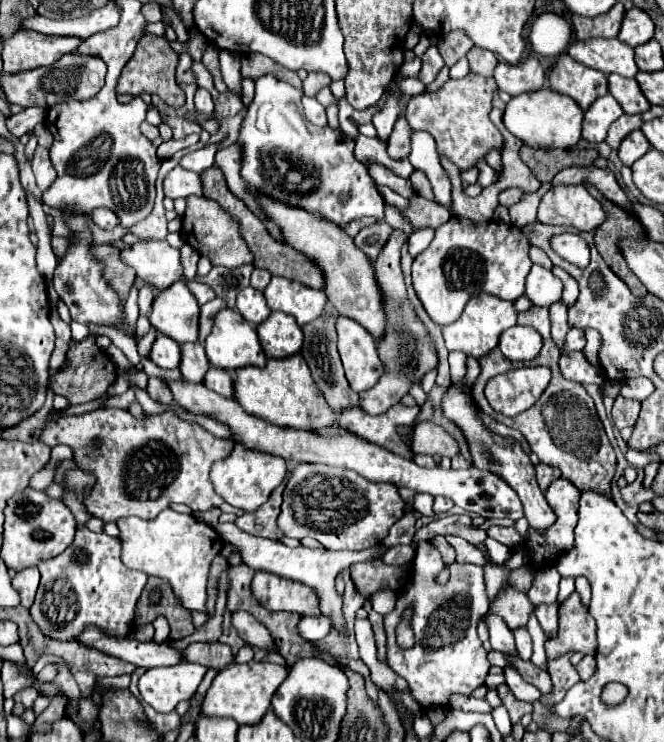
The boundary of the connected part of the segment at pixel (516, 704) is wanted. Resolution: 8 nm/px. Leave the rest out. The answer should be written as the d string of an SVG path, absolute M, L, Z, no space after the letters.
M505 683L497 687L497 693L499 693L503 705L505 705L507 711L509 711L509 715L511 715L511 723L513 723L513 725L517 725L525 713L531 713L531 711L533 711L533 707L531 707L529 703L517 701Z

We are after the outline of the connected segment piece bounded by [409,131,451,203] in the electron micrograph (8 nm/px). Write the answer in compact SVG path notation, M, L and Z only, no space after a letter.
M413 131L409 161L415 169L421 169L429 177L437 203L449 203L451 201L451 183L439 163L435 139L431 139L429 133Z

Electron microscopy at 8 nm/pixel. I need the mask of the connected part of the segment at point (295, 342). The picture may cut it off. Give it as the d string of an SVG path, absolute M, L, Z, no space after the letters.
M273 311L269 319L257 327L257 333L267 357L291 357L301 351L303 331L293 315Z

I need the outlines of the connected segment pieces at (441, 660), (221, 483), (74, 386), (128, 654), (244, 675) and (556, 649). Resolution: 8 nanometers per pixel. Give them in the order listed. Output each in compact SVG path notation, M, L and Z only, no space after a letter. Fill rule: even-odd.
M423 541L417 547L415 559L411 561L411 571L403 593L391 613L385 615L387 633L387 665L399 673L411 689L415 701L423 707L445 707L451 693L471 695L473 689L485 683L489 661L477 637L477 621L489 609L489 597L485 591L483 569L477 565L449 565L451 577L443 587L433 585L433 577L445 567L439 551ZM412 608L416 622L412 622L415 643L410 649L401 649L395 641L395 627L399 625L401 613Z
M236 443L233 447L233 453L223 459L217 461L211 469L211 481L215 485L215 491L233 507L239 507L243 511L255 511L257 507L261 507L271 491L275 487L279 487L283 483L287 475L287 461L275 455L263 455L259 451L249 451L241 444Z
M91 335L83 343L73 343L71 341L71 349L67 353L67 359L71 361L69 369L59 371L57 375L53 375L51 381L49 381L49 385L51 385L51 389L57 395L63 395L69 401L69 405L79 405L79 403L87 403L87 401L93 401L97 397L103 397L107 393L107 387L117 377L115 365L107 357L107 353L103 353L95 345L95 337L91 337Z
M85 627L83 635L79 635L79 643L143 669L175 665L183 661L181 653L169 647L167 643L165 645L157 645L155 641L141 643L137 639L131 639L129 635L123 639L111 639L109 635L103 635L99 627Z
M249 661L249 663L231 663L227 669L223 669L207 689L205 701L203 701L203 715L207 717L231 717L239 725L255 725L259 719L263 719L265 711L269 709L271 697L277 691L277 687L285 681L287 667L271 663L271 661Z
M573 593L565 603L559 605L559 633L555 639L545 641L547 659L557 659L569 651L581 651L585 655L595 655L595 619L589 615L589 611L583 607L579 593Z

